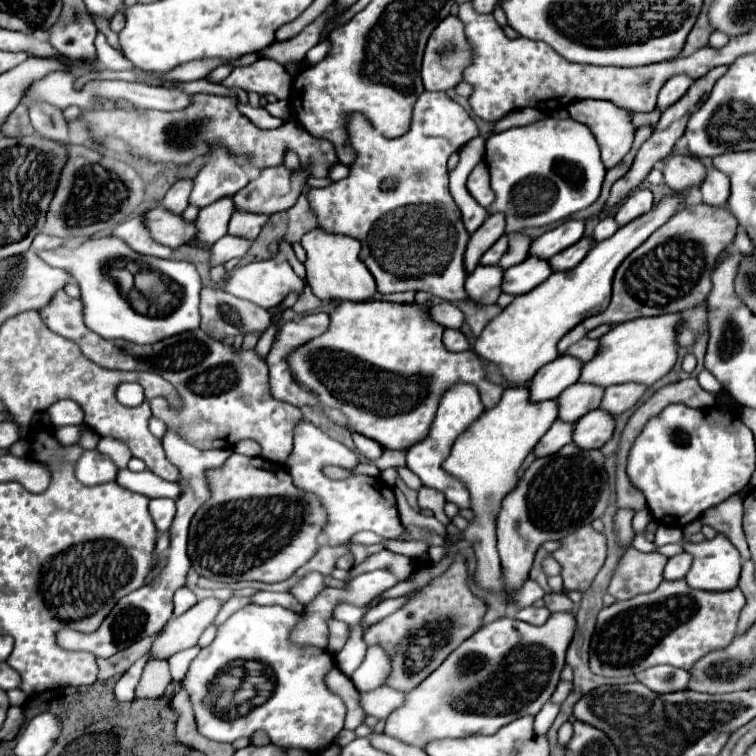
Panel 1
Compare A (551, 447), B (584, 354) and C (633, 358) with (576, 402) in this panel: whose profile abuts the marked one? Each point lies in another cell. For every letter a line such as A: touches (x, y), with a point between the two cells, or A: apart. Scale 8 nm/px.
A: touches (565, 421)
B: apart
C: touches (592, 384)

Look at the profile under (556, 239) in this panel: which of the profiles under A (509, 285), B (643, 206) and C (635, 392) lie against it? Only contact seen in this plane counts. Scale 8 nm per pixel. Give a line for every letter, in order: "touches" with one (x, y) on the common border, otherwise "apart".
A: touches (539, 257)
B: apart
C: apart

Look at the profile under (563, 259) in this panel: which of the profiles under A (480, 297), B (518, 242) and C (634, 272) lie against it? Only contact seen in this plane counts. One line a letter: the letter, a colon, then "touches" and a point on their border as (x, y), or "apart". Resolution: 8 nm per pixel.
A: apart
B: apart
C: apart

